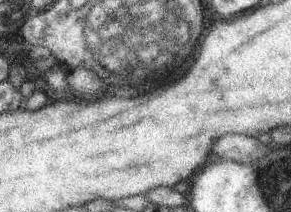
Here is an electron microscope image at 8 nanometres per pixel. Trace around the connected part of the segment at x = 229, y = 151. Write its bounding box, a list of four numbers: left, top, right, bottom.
[213,135,269,164]

